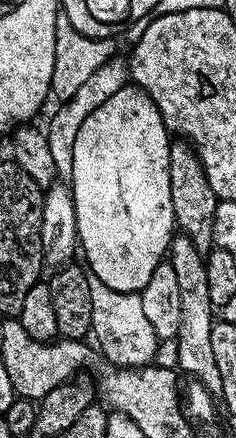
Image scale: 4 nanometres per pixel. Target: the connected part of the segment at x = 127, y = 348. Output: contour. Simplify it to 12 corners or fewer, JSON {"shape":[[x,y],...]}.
{"shape":[[90,278],[92,338],[114,367],[153,363],[140,294]]}

